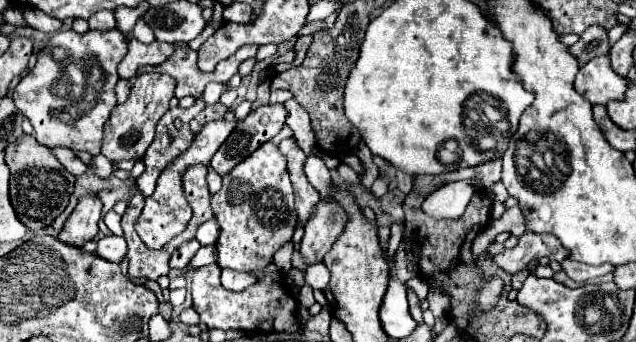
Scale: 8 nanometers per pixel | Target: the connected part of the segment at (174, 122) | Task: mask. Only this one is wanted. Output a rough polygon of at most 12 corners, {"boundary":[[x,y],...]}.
{"boundary":[[170,108],[158,120],[156,138],[138,176],[144,196],[162,170],[192,146],[188,122],[204,108]]}

